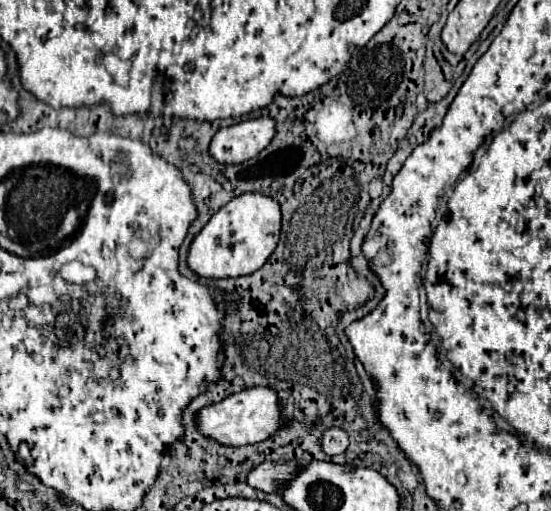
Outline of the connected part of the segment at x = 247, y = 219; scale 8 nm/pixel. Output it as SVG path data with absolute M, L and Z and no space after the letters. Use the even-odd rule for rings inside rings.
M245 192L225 204L197 234L189 248L189 268L203 278L237 278L259 270L277 248L281 206L267 194Z

